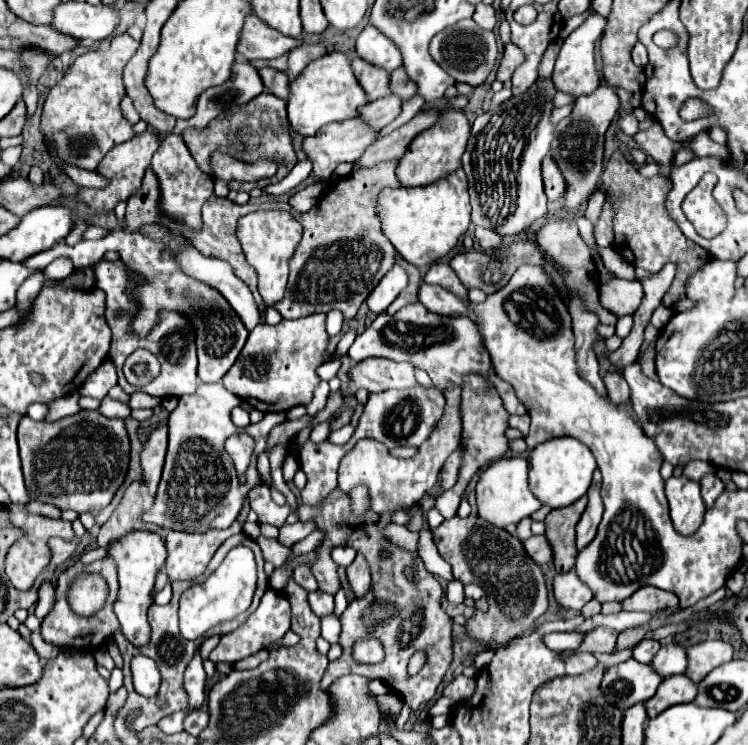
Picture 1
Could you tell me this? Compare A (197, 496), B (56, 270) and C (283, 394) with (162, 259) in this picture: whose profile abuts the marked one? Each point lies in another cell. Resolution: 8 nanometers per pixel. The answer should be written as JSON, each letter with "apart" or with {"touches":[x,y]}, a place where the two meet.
{"A":{"touches":[210,382]},"B":{"touches":[56,258]},"C":{"touches":[236,358]}}

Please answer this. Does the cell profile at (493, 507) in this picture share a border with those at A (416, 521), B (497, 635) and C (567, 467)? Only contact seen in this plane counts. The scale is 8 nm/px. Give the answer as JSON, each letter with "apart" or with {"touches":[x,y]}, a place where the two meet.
{"A":"apart","B":{"touches":[489,522]},"C":{"touches":[528,484]}}

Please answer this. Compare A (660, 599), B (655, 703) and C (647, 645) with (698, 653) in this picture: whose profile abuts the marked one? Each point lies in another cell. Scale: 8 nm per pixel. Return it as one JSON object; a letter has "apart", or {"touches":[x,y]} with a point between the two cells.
{"A":"apart","B":{"touches":[689,679]},"C":"apart"}

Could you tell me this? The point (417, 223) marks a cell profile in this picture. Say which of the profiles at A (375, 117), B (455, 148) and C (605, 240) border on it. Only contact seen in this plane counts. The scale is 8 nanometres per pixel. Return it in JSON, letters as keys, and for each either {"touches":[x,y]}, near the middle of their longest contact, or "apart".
{"A":"apart","B":{"touches":[432,182]},"C":"apart"}

